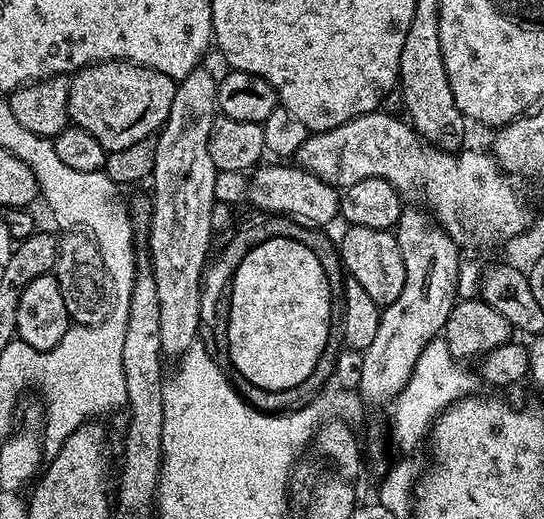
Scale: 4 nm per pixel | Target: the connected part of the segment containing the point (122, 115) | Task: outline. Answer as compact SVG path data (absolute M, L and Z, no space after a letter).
M95 62L92 66L84 66L69 78L69 121L89 132L106 152L131 148L131 144L139 144L139 140L153 138L164 126L176 91L177 82L174 78L140 66L138 62Z

